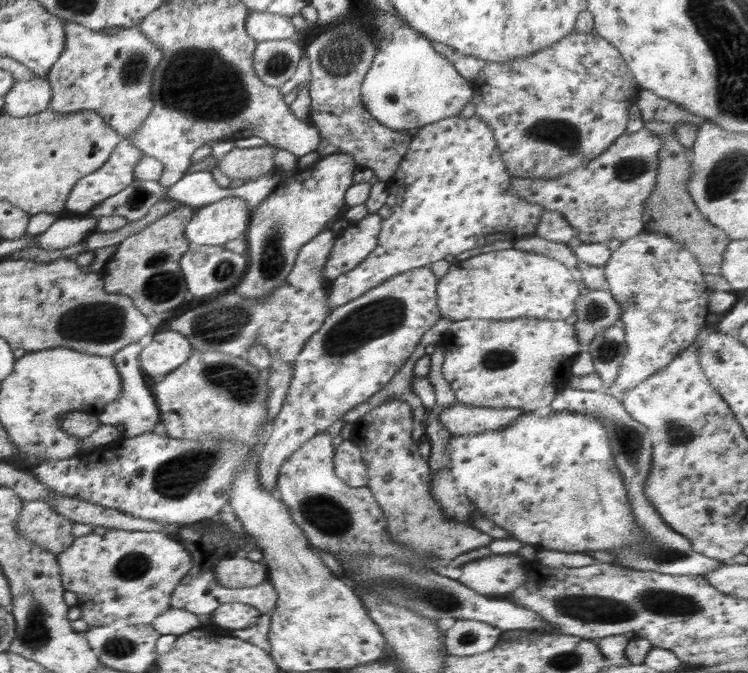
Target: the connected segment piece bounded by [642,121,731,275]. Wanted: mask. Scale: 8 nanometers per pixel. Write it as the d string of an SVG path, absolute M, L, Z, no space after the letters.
M648 121L644 128L663 140L661 149L657 152L659 160L657 181L653 192L645 200L645 209L642 211L644 231L652 231L676 239L678 244L688 247L690 254L696 258L700 270L704 273L720 275L720 264L727 245L731 242L724 230L714 226L697 208L692 197L687 193L689 172L691 167L691 153L680 144L675 128L670 123Z

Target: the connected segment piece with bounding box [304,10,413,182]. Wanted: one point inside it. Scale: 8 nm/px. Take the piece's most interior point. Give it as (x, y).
(340, 57)

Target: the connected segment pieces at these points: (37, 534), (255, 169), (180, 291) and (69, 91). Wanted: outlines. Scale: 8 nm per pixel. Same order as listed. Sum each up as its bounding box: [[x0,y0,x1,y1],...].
[[16,499,75,556],[217,145,276,182],[103,206,195,318],[45,21,163,136]]

